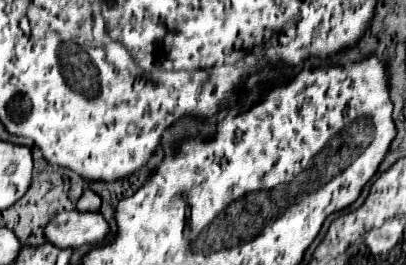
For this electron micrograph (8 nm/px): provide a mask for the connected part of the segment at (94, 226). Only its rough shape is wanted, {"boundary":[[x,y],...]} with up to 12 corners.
{"boundary":[[62,211],[46,227],[60,247],[94,245],[108,235],[100,213]]}

